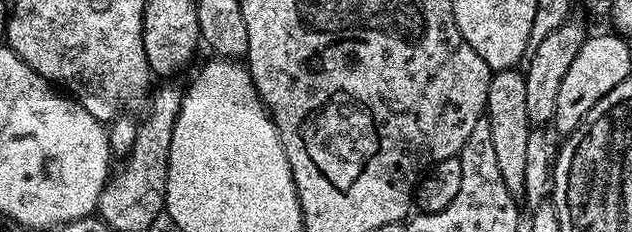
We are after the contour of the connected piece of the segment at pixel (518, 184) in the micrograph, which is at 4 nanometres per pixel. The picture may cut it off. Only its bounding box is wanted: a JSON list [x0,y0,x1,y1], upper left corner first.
[484,69,532,200]

